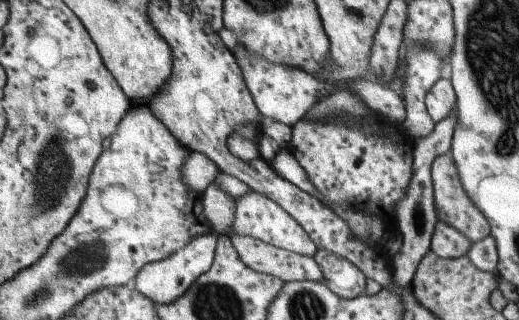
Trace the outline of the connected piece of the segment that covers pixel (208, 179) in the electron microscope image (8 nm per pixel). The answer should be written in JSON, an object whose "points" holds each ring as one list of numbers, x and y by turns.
{"points":[[191,152,190,161,184,167,184,183,198,193,204,193,206,187,216,179,222,169,209,155,200,152]]}

